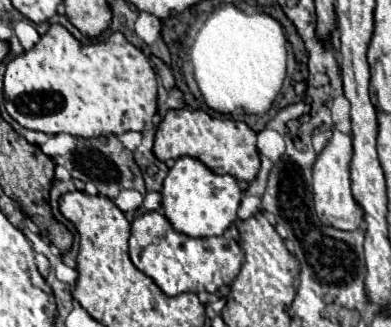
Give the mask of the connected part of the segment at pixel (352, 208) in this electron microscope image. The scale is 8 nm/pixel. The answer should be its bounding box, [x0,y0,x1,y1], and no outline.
[314,129,362,231]

